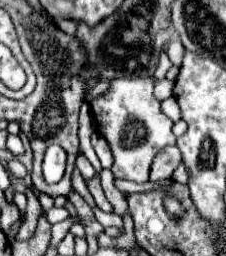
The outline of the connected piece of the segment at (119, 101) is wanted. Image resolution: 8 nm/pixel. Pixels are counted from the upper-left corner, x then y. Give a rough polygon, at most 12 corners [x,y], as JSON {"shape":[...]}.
{"shape":[[149,77],[115,78],[91,103],[117,179],[149,181],[175,145]]}

